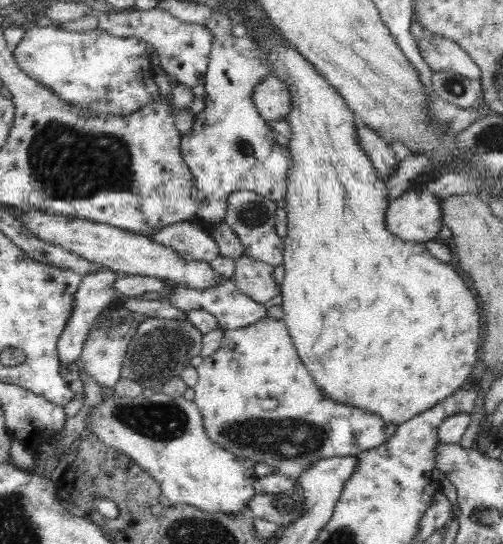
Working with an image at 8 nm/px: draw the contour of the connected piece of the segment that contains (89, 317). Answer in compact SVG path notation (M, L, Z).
M103 268L95 274L87 274L82 277L81 284L75 292L75 306L73 306L73 312L67 320L67 326L63 328L61 336L57 342L57 352L59 360L62 364L69 365L76 363L83 352L83 346L87 336L89 336L89 330L91 326L96 322L96 316L102 312L102 310L109 304L115 303L122 294L118 294L112 284L117 280L117 272L106 268Z

